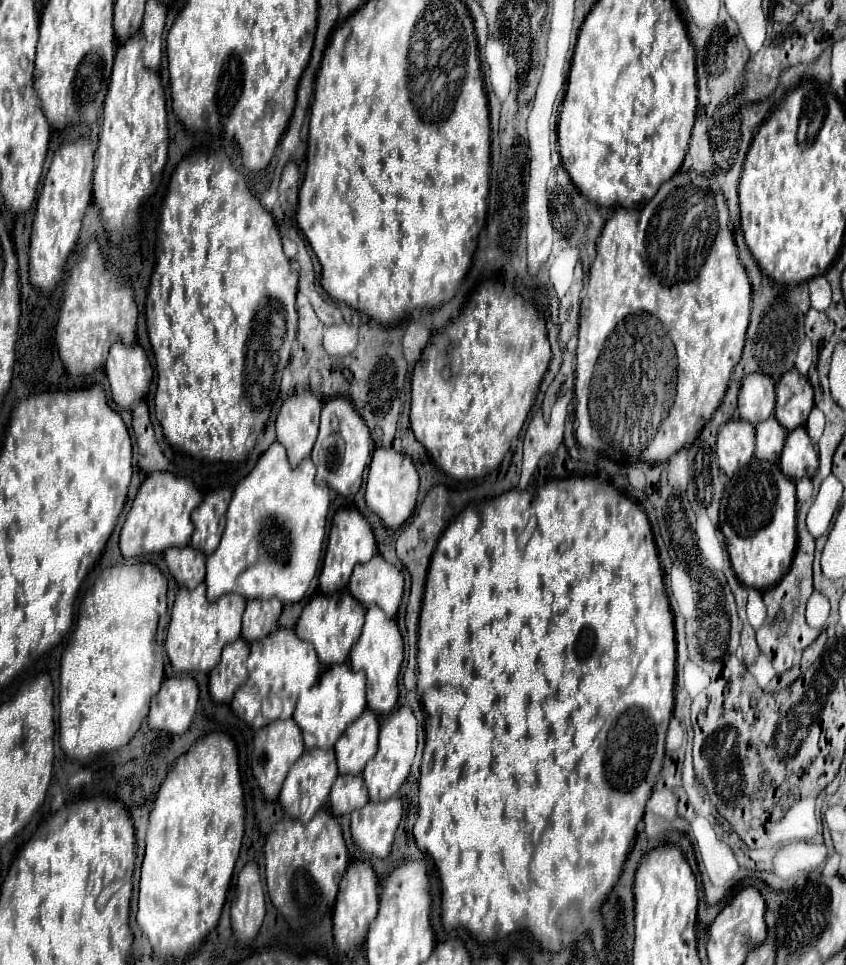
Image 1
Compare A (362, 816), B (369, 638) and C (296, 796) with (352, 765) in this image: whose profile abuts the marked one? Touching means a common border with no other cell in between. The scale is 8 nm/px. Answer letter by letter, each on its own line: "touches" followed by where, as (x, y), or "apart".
A: apart
B: touches (373, 711)
C: touches (336, 760)

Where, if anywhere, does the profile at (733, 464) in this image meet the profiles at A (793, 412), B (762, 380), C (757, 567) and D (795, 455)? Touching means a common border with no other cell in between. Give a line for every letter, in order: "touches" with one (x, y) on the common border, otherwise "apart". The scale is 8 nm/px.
A: apart
B: touches (746, 420)
C: touches (739, 468)
D: apart

